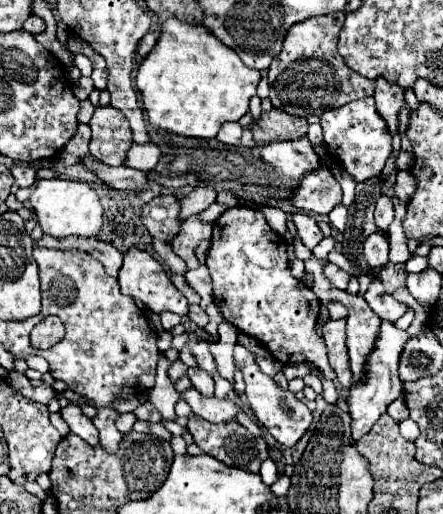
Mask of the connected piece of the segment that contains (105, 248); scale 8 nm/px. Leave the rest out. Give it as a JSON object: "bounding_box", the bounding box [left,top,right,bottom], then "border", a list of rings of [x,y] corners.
{"bounding_box":[38,235,122,277],"border":[[[44,235],[38,245],[42,245],[42,247],[54,247],[54,249],[82,249],[82,251],[94,255],[104,265],[104,269],[108,271],[108,275],[112,275],[112,277],[118,277],[118,271],[122,267],[122,253],[116,247],[112,247],[110,243],[100,241],[98,237],[54,239],[50,235]]]}

